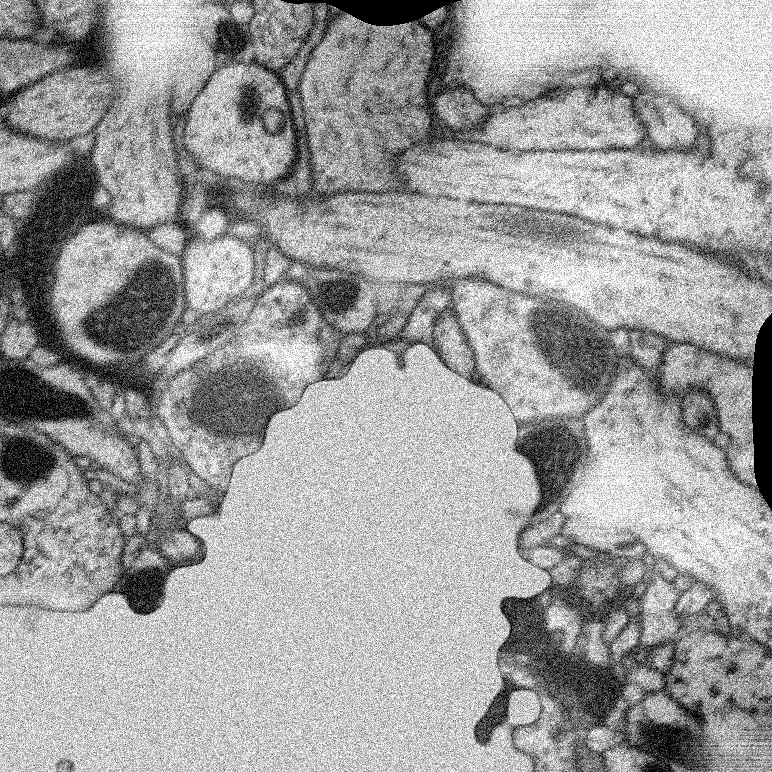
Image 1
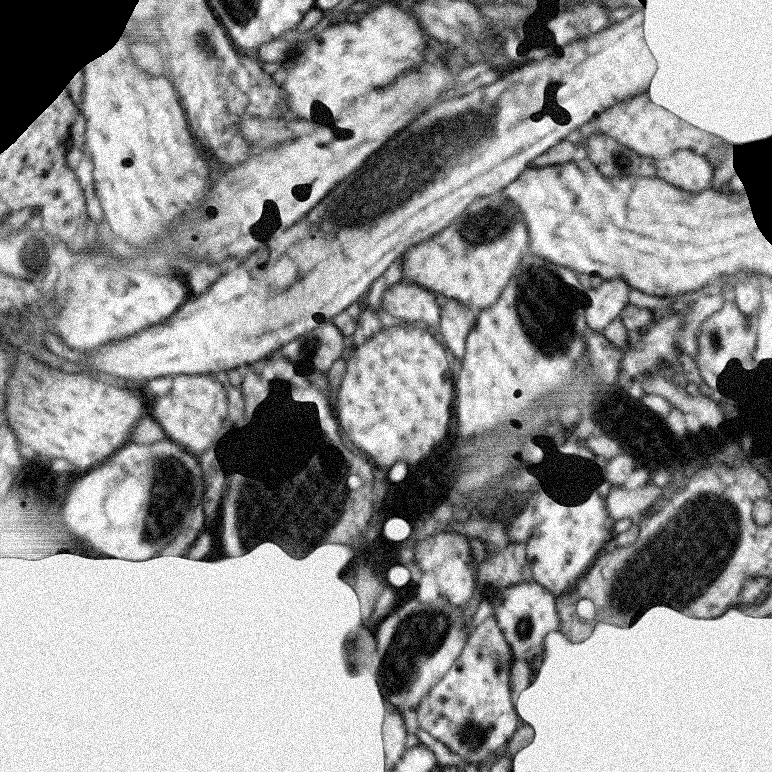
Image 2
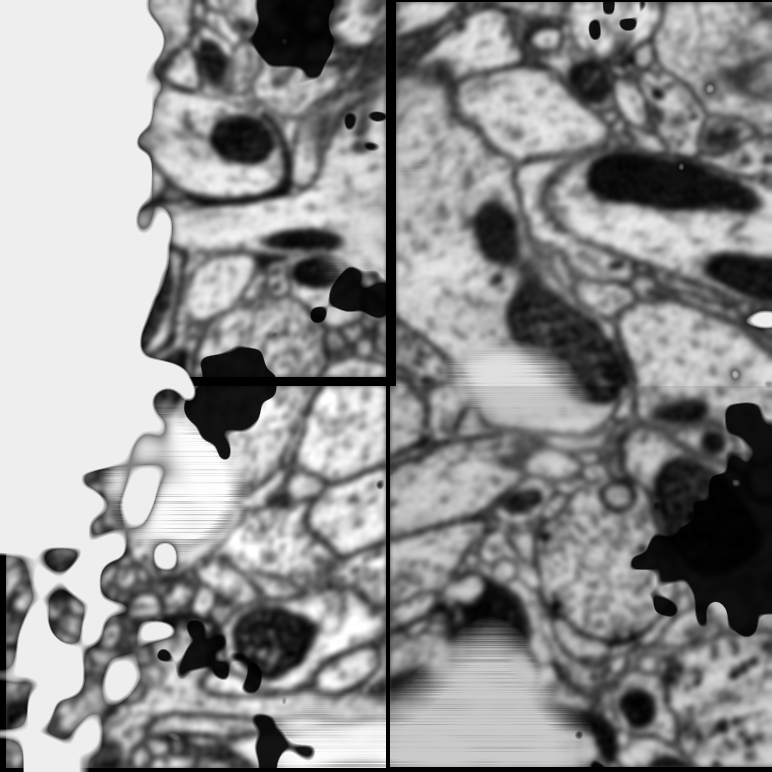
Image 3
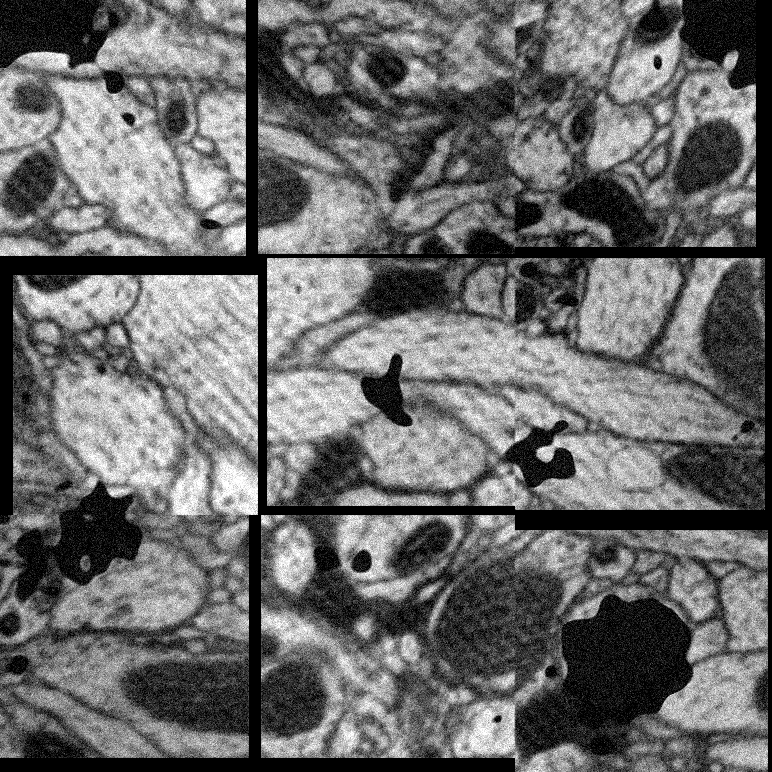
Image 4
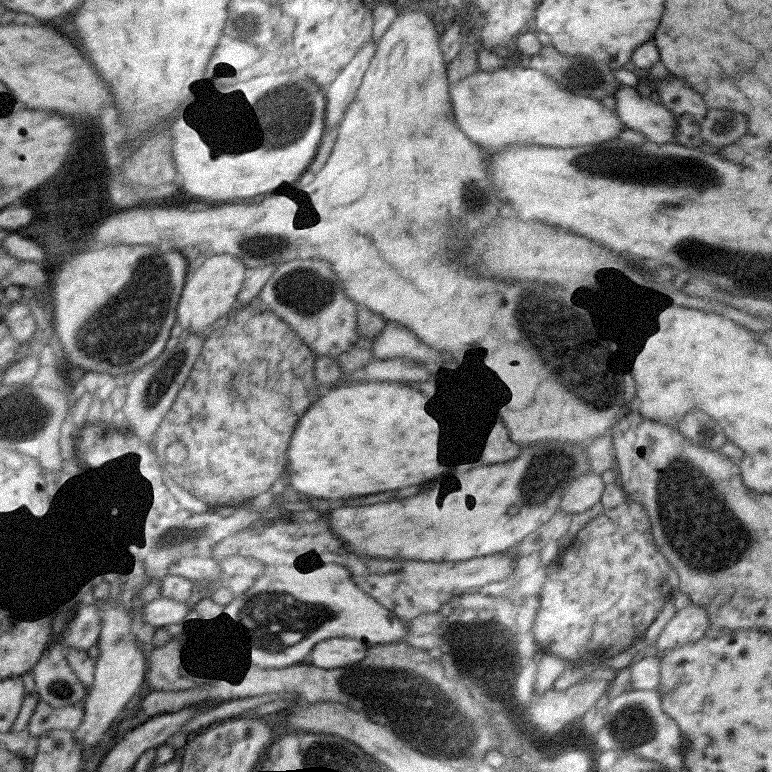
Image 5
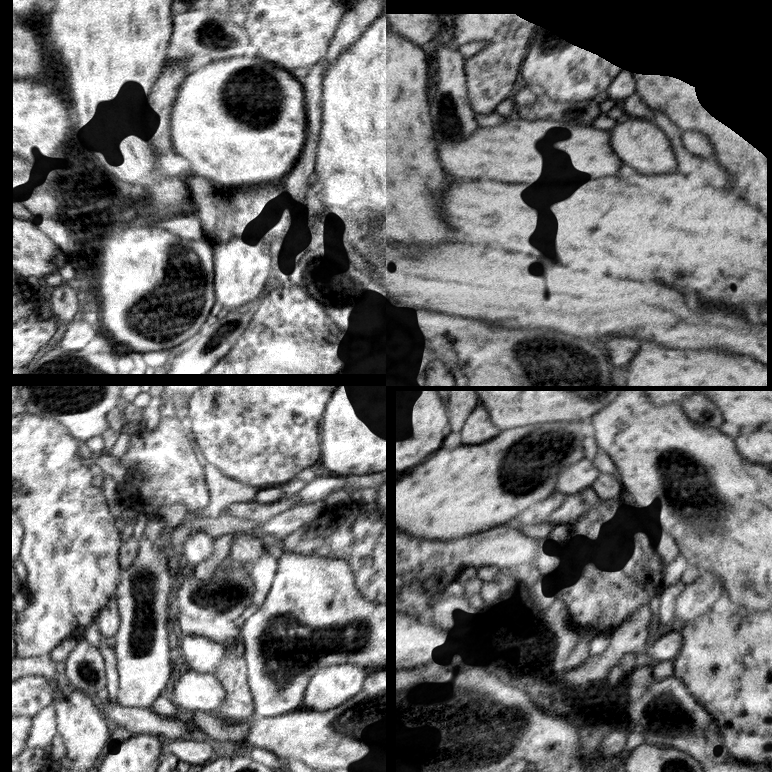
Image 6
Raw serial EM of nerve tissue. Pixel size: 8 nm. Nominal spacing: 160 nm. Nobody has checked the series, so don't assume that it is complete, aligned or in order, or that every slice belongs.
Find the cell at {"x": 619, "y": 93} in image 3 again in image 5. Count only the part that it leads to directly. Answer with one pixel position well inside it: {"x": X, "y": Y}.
{"x": 639, "y": 114}

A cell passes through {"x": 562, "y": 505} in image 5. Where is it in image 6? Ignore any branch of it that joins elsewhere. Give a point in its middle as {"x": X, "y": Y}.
{"x": 578, "y": 477}

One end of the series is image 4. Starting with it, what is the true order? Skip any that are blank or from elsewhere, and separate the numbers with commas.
4, 2, 1, 6, 5, 3

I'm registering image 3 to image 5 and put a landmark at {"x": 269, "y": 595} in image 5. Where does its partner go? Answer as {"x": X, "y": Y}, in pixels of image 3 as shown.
{"x": 270, "y": 604}

